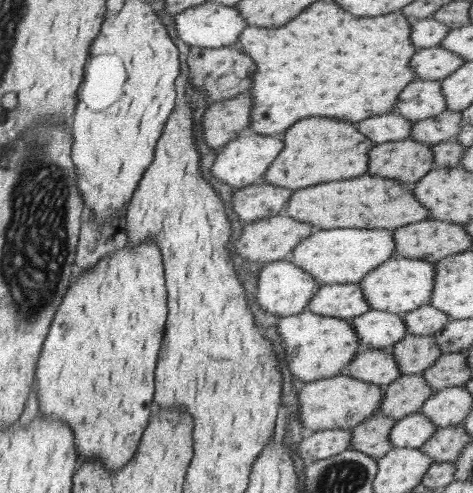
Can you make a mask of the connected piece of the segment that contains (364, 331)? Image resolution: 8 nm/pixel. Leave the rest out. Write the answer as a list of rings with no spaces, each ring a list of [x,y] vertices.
[[[369,310],[351,320],[362,349],[389,350],[407,336],[408,330],[401,314]]]

